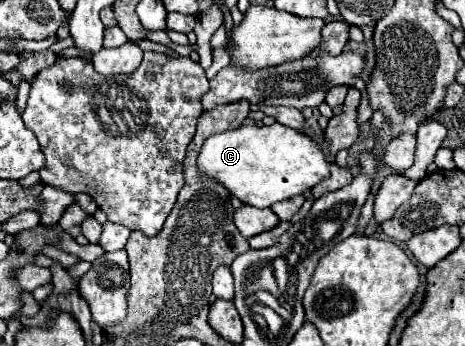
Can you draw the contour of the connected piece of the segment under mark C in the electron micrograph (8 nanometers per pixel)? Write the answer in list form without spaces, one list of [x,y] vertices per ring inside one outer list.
[[[273,123],[273,125],[241,125],[235,131],[223,131],[207,137],[197,157],[197,171],[201,177],[205,175],[207,179],[221,183],[233,197],[239,197],[245,205],[271,207],[277,201],[301,195],[305,189],[315,187],[321,179],[329,175],[329,165],[325,153],[315,141],[311,141],[307,135],[291,127]]]

